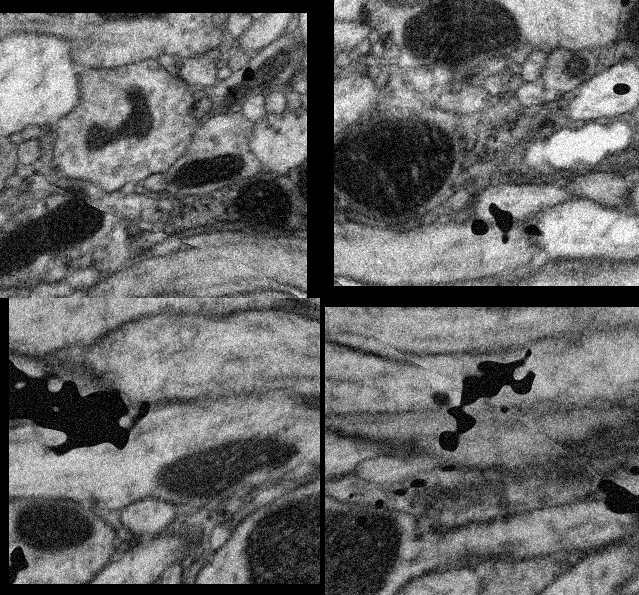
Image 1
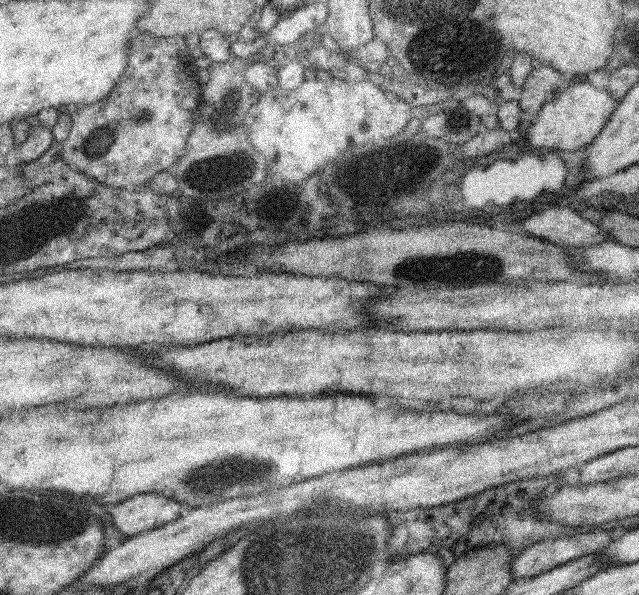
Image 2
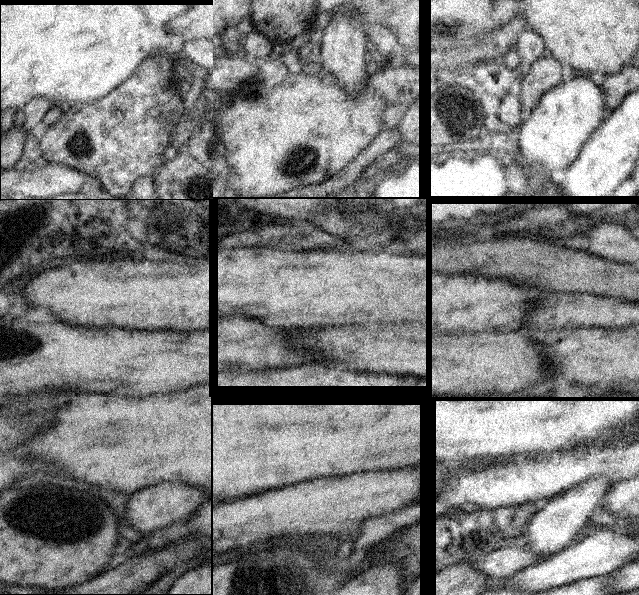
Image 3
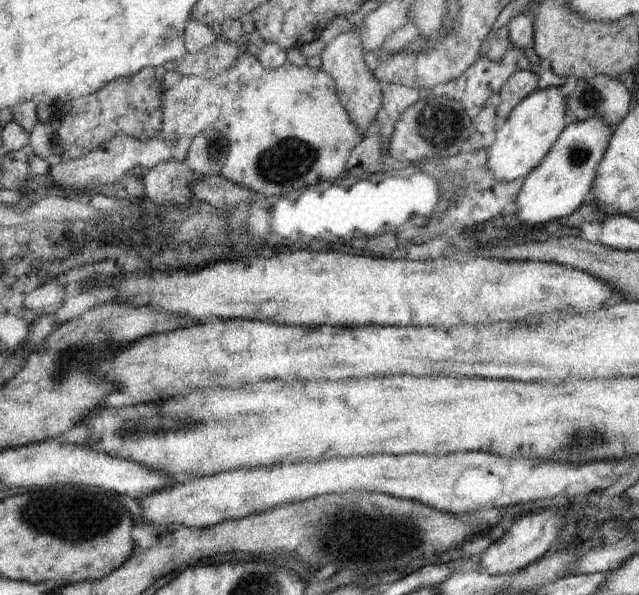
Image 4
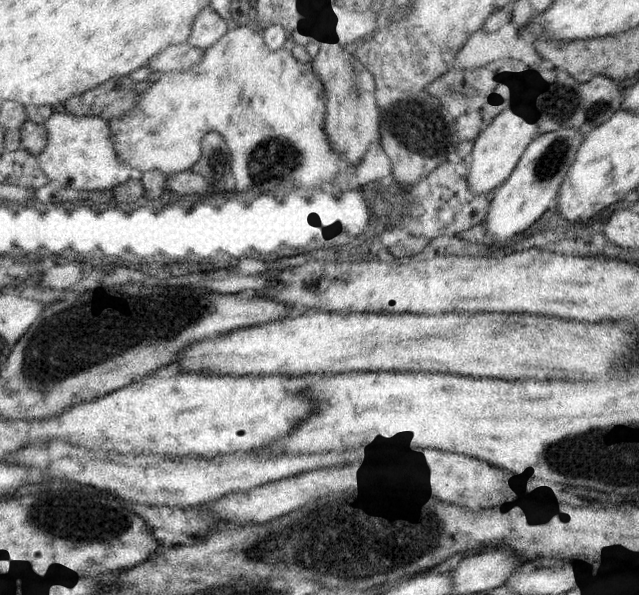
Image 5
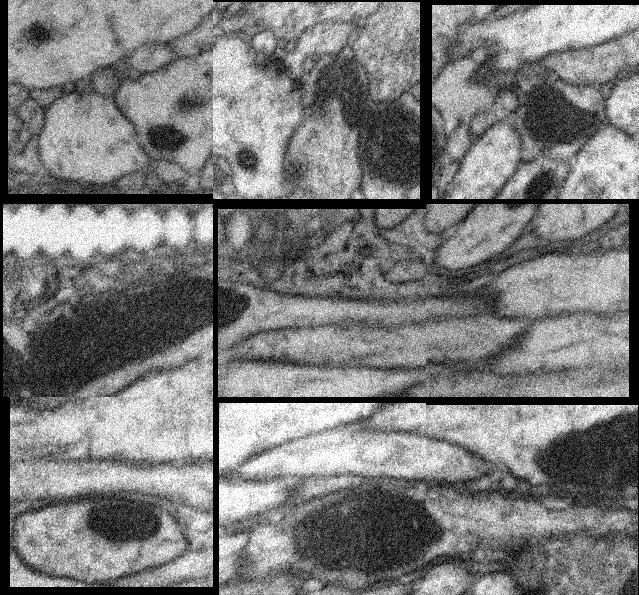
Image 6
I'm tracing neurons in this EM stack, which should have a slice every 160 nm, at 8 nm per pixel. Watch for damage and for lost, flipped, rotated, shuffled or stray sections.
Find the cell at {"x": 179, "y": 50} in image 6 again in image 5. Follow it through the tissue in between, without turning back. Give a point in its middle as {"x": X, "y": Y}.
{"x": 209, "y": 28}

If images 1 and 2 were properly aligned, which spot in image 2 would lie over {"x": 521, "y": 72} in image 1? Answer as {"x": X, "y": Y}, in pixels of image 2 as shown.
{"x": 512, "y": 93}

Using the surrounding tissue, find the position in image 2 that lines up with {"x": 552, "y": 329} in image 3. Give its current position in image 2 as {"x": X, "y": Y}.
{"x": 543, "y": 321}

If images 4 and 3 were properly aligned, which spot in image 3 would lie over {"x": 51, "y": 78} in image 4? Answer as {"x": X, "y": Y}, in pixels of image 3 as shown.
{"x": 52, "y": 71}

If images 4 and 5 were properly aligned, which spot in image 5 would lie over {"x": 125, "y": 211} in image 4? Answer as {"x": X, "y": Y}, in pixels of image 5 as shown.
{"x": 126, "y": 212}

